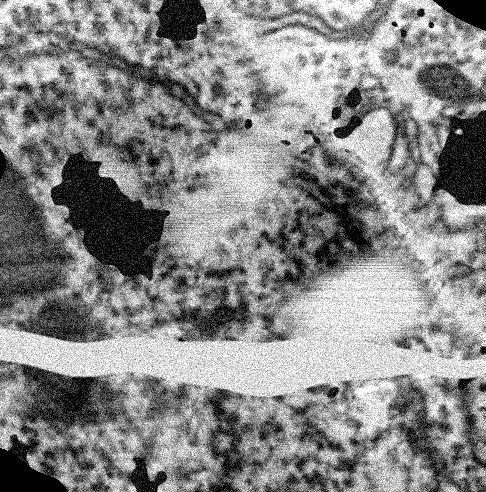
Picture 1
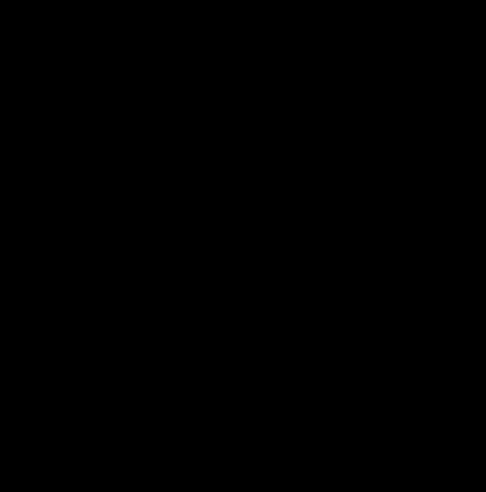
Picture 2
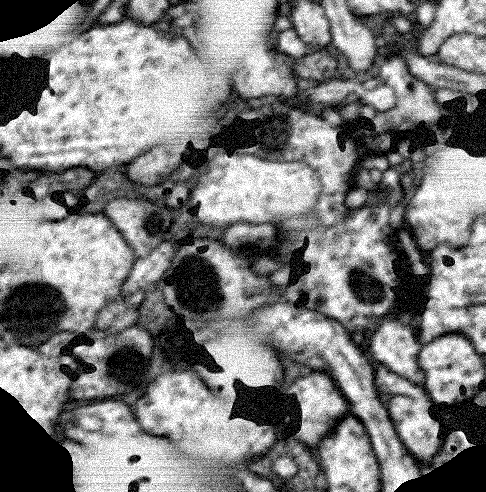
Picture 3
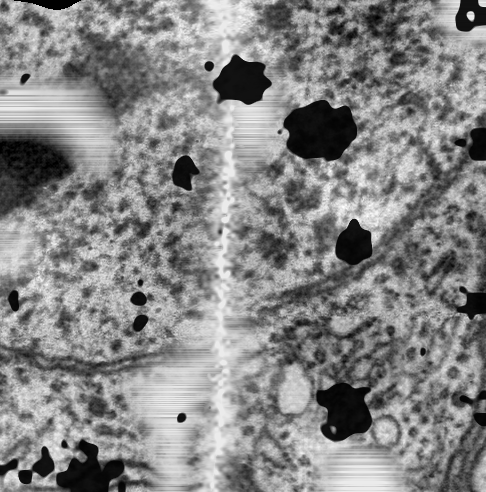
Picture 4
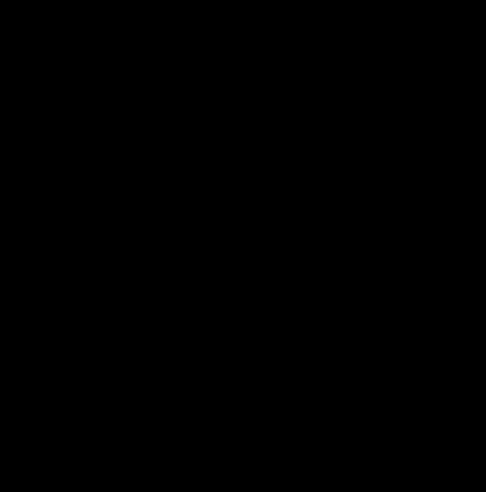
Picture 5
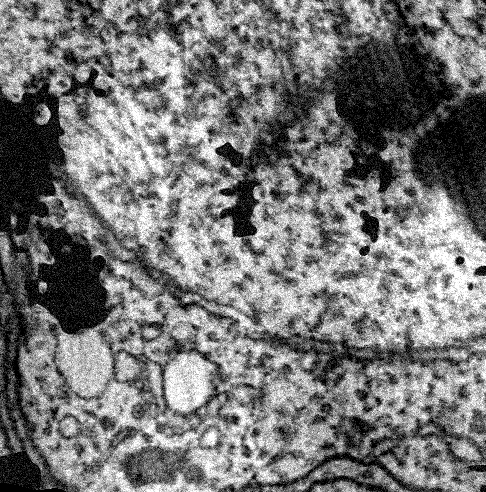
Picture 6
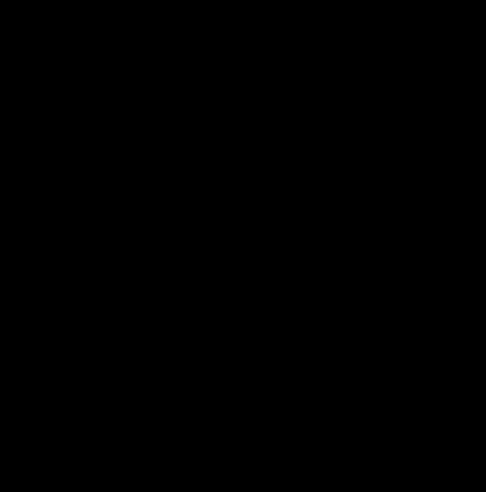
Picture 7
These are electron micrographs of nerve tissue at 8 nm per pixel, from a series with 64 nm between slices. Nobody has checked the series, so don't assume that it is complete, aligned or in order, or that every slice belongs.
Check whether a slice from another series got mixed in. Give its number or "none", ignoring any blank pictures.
3

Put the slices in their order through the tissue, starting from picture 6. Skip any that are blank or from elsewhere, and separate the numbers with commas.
6, 1, 4

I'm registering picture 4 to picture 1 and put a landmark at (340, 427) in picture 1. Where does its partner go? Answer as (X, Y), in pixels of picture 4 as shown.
(383, 131)

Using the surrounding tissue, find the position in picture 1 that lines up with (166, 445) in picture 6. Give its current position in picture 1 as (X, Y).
(409, 93)

